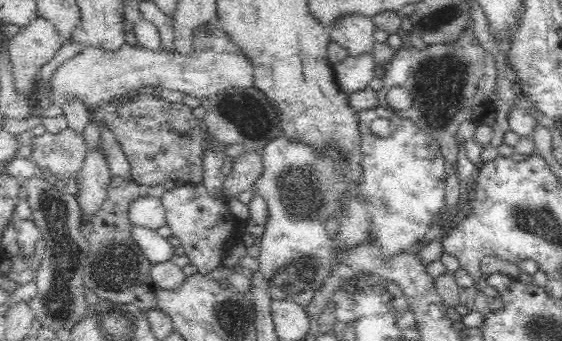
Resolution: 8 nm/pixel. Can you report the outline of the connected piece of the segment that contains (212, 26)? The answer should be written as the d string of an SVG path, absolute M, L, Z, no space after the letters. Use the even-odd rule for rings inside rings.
M212 17L208 22L202 24L203 27L196 28L193 31L194 43L193 52L188 55L182 55L175 50L173 53L165 51L151 51L140 45L133 47L124 44L119 50L104 51L100 48L90 46L84 42L84 48L75 56L66 59L54 72L48 83L48 97L52 99L52 104L63 109L71 102L72 98L78 98L88 109L93 109L100 103L108 102L116 95L122 95L131 92L132 89L138 89L145 85L160 85L160 87L182 91L185 95L197 97L200 100L208 99L221 89L227 87L252 87L255 85L253 79L253 65L247 55L226 35L220 28L219 19Z

